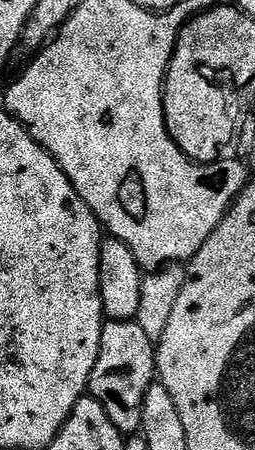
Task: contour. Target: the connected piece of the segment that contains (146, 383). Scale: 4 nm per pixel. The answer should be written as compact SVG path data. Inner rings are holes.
M107 320L101 330L101 350L93 366L89 394L109 414L109 422L124 434L135 434L143 426L145 394L157 380L157 344L135 320Z

